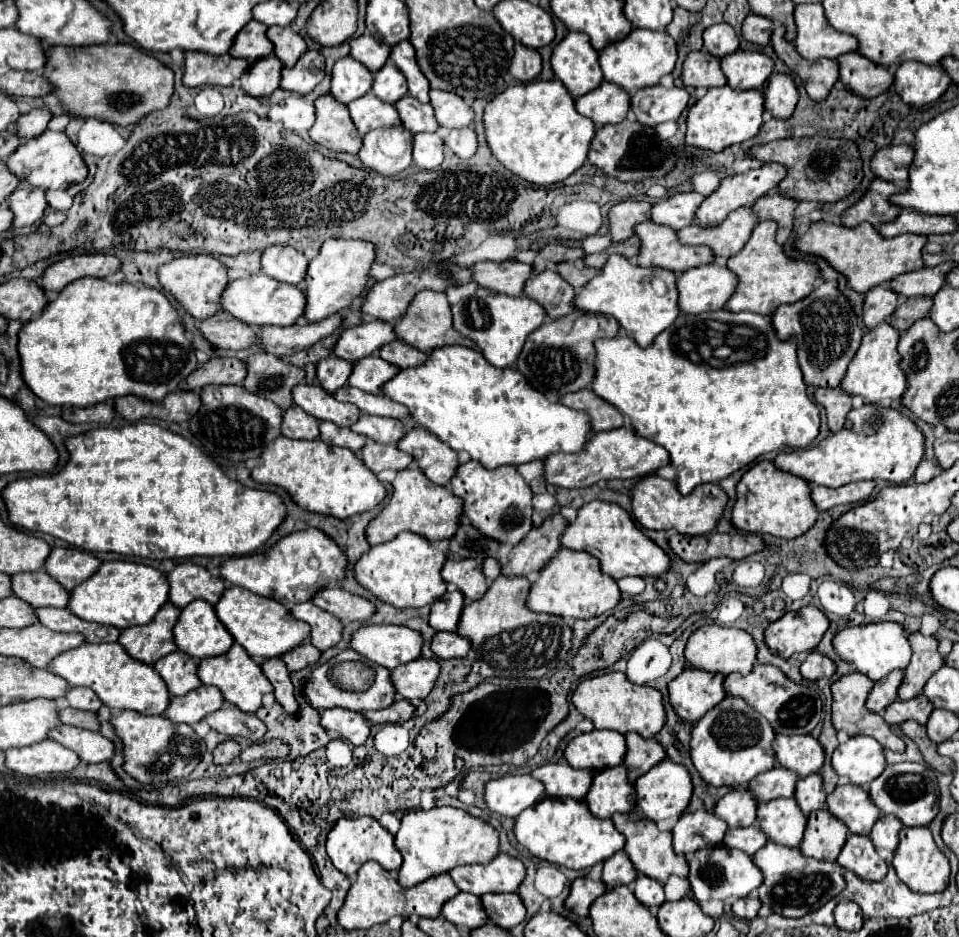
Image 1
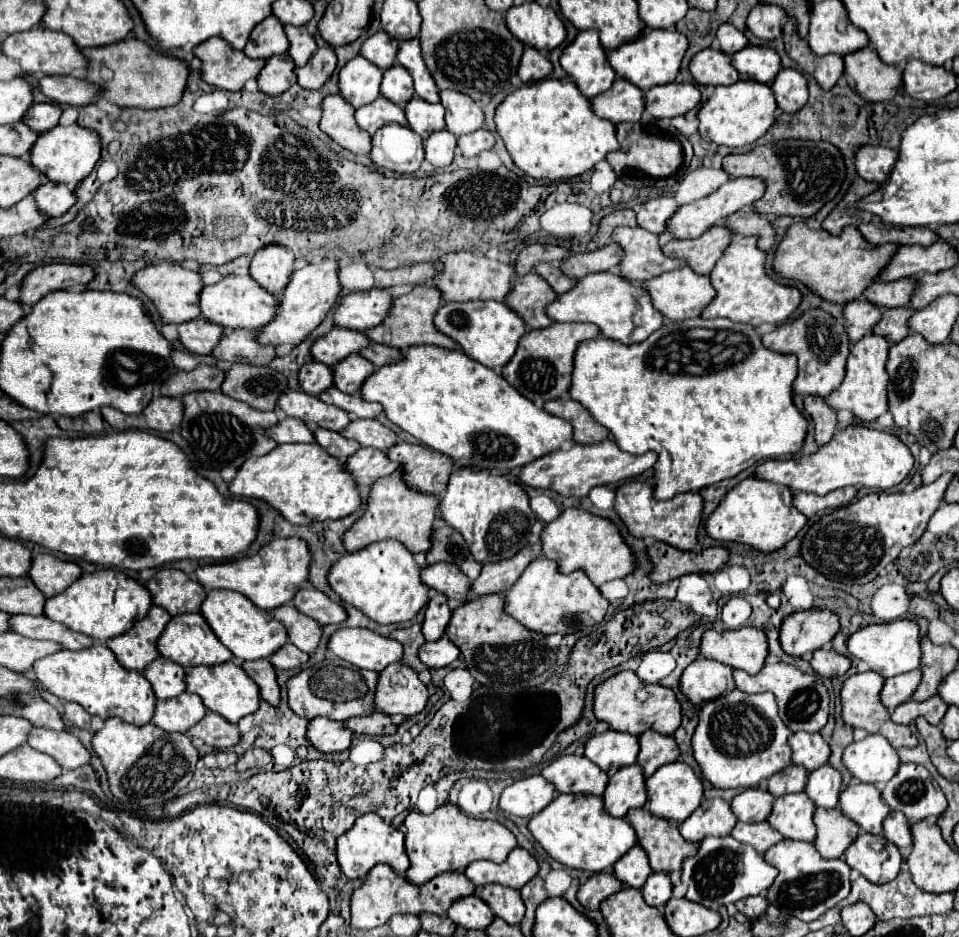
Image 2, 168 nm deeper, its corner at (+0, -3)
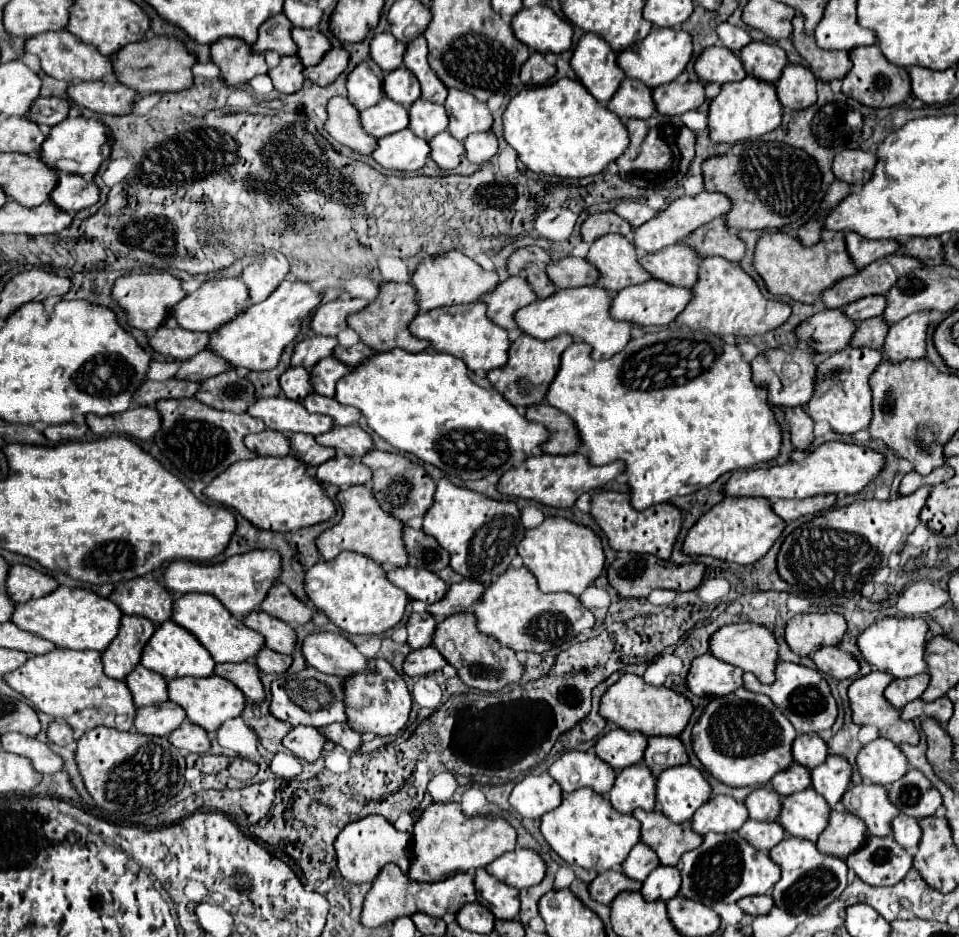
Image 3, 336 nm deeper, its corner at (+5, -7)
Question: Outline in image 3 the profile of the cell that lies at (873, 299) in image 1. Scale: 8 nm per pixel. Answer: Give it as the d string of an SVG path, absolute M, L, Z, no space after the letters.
M822 310L810 320L798 326L802 342L812 346L816 352L838 352L844 350L856 332L854 320L846 320L842 310Z

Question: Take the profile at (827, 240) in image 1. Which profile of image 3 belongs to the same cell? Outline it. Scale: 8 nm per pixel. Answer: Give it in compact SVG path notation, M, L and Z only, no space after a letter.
M786 232L764 234L756 246L754 268L764 278L770 294L786 294L802 304L816 302L824 288L834 286L834 282L858 272L846 250L844 232L836 232L830 240L820 240L814 246L804 246L798 236Z

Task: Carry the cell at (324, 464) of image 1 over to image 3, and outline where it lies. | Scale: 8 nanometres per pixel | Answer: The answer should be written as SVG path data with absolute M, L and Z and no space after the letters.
M290 454L282 458L260 456L254 460L236 462L220 476L216 476L204 490L204 494L212 502L238 510L254 526L264 530L290 532L320 524L336 516L336 506L322 488L320 480L308 476L308 464L302 464L302 460L294 460L294 456Z

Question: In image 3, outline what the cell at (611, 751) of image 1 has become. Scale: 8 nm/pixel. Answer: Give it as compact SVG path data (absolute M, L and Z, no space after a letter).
M616 728L604 734L594 748L596 756L618 772L642 760L646 748L646 736L642 736L640 732L626 732Z

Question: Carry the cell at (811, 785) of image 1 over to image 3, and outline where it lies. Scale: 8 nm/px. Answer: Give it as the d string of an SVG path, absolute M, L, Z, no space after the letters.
M830 754L826 762L810 770L810 774L812 774L812 788L830 804L830 808L834 808L850 782L852 768L846 762L846 758Z

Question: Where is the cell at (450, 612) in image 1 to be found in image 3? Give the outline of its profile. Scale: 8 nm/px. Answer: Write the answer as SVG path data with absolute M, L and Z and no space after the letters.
M422 612L422 614L412 614L408 618L408 644L410 648L422 648L422 646L430 646L432 638L434 638L434 630L436 630L436 620L434 616L430 616L430 612Z

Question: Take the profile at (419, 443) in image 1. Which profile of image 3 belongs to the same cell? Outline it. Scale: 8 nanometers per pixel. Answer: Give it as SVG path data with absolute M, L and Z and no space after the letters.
M372 450L370 454L366 454L362 458L362 462L374 472L374 478L372 478L374 496L378 498L380 506L386 512L390 512L392 516L396 516L402 522L408 522L414 516L422 516L428 512L428 508L434 500L436 484L426 474L426 470L420 462L412 462L400 452L382 452L382 450Z

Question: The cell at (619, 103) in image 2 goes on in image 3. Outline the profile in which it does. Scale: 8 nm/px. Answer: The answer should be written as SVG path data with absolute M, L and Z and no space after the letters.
M624 78L616 94L606 104L610 112L614 112L620 120L628 118L650 118L654 114L652 92L638 80Z

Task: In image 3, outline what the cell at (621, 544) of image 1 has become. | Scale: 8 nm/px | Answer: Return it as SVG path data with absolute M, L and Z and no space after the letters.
M562 516L546 518L540 526L526 532L522 544L518 544L518 554L524 566L534 572L542 592L570 592L580 596L602 572L606 554L600 536L582 524L576 524Z

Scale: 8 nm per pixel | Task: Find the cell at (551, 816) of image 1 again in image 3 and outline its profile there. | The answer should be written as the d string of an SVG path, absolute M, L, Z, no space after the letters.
M580 788L576 792L564 794L562 796L562 804L558 808L554 808L552 812L542 816L542 824L540 824L540 832L544 836L544 840L550 844L550 848L570 866L580 866L586 870L596 870L596 872L606 872L606 870L620 870L620 864L624 862L624 858L628 856L628 852L632 850L632 846L636 842L640 842L640 824L638 820L634 820L634 816L630 814L620 814L610 806L610 800L590 792L590 788Z

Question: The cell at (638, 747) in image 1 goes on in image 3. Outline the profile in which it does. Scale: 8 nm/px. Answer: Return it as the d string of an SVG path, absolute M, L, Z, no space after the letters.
M652 736L644 750L644 764L650 768L652 776L658 776L662 770L678 764L686 764L688 754L678 738Z

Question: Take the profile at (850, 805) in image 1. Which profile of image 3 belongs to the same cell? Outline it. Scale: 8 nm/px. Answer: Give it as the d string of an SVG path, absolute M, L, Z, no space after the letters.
M858 784L844 792L844 808L860 818L870 836L890 836L890 822L898 814L898 808L888 800L888 792L878 784Z

